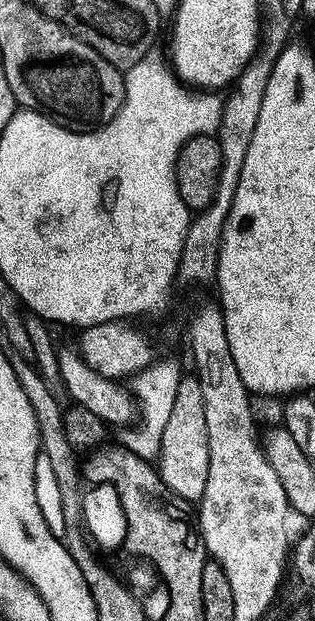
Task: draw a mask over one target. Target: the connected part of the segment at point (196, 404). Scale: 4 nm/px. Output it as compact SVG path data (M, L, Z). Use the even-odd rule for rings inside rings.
M183 377L179 381L179 390L175 392L175 405L171 409L171 417L167 417L167 426L161 438L159 470L161 479L171 489L173 495L184 499L186 504L196 504L203 497L207 485L207 469L211 465L211 453L207 445L207 413L203 409L203 389L196 377Z

